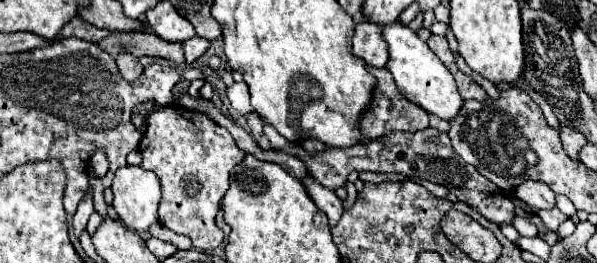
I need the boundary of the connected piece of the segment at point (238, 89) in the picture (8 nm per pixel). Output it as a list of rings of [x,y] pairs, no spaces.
[[[234,82],[234,84],[228,88],[228,98],[230,98],[232,108],[236,108],[240,114],[248,114],[248,112],[254,110],[254,108],[250,106],[250,94],[248,94],[246,82]]]

